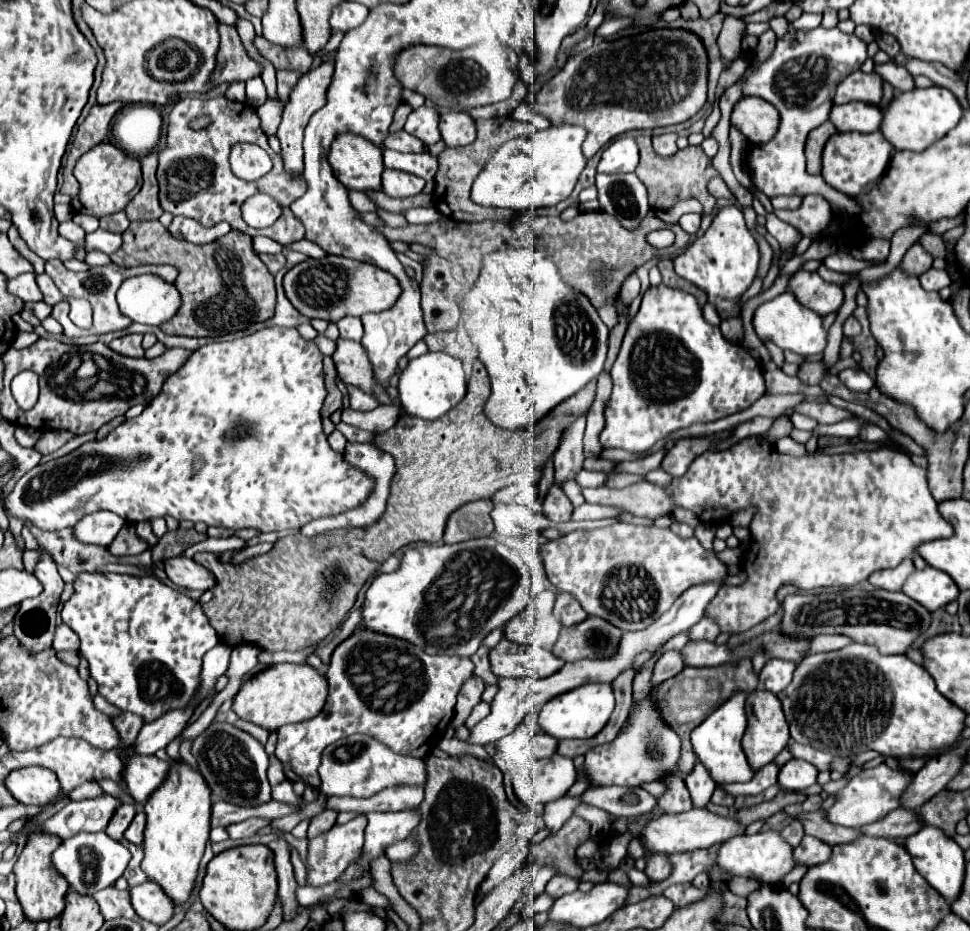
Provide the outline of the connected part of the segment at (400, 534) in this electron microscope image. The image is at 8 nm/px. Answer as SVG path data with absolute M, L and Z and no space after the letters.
M476 359L472 377L468 381L468 393L460 401L460 405L456 405L456 409L448 411L444 417L436 421L424 421L418 417L400 415L398 423L392 429L388 429L382 435L376 435L374 445L382 443L380 449L390 453L396 459L396 475L392 479L388 509L378 523L364 529L334 529L334 531L320 533L316 537L304 537L300 533L294 533L284 539L278 539L272 551L252 557L242 565L222 563L220 557L216 557L216 553L196 553L194 559L200 565L204 565L208 571L212 571L218 581L216 587L212 589L214 599L202 605L208 621L214 625L220 639L232 647L244 641L244 643L256 643L264 651L304 651L316 645L318 641L330 637L334 629L342 623L342 619L348 615L348 611L352 609L362 585L368 581L372 573L378 571L380 563L384 563L394 551L414 541L440 543L450 513L454 513L464 503L490 499L492 493L520 479L522 473L528 473L530 479L538 481L540 469L544 461L558 447L562 431L572 423L574 417L578 417L592 405L594 395L596 395L596 381L590 381L576 395L556 405L556 409L552 409L552 413L542 417L530 431L500 429L484 417L484 405L490 397L490 381L482 361Z

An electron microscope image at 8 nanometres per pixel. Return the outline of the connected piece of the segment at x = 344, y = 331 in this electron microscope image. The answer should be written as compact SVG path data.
M344 317L344 319L340 319L336 325L338 325L338 329L340 329L340 337L344 337L344 339L360 341L362 335L364 335L360 317Z

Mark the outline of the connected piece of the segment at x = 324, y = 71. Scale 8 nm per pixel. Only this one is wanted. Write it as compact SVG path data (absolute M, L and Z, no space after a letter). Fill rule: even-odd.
M326 61L320 67L314 67L312 71L308 71L306 75L300 77L298 85L294 87L290 101L286 103L286 109L282 113L282 123L278 127L278 139L282 145L282 161L284 161L284 169L286 173L300 177L300 173L304 171L304 149L302 149L302 135L304 135L304 127L308 125L310 117L324 107L326 103L326 89L332 81L332 73L334 73L334 61Z

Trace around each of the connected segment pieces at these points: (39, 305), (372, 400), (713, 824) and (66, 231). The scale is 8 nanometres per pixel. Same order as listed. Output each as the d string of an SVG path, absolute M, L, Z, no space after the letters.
M36 301L36 303L24 303L24 309L32 309L34 311L34 315L42 321L42 319L46 319L48 315L50 315L50 311L52 311L52 307L48 307L44 301Z
M346 385L346 389L348 389L352 409L372 411L372 409L376 409L380 405L380 401L378 401L378 397L374 393L366 393L360 387L352 387L352 385Z
M690 809L686 813L678 813L678 815L662 815L656 821L650 821L646 825L646 829L642 831L640 839L644 841L644 845L652 851L660 851L660 853L682 853L682 851L694 851L694 849L708 849L716 843L724 843L728 837L734 835L742 835L746 831L746 825L742 825L734 815L716 815L708 809Z
M66 221L66 223L60 223L60 227L58 227L58 231L60 231L60 235L62 237L66 237L66 239L70 239L70 241L74 241L74 243L82 243L82 239L84 239L84 229L80 227L80 225L76 225L74 221Z

